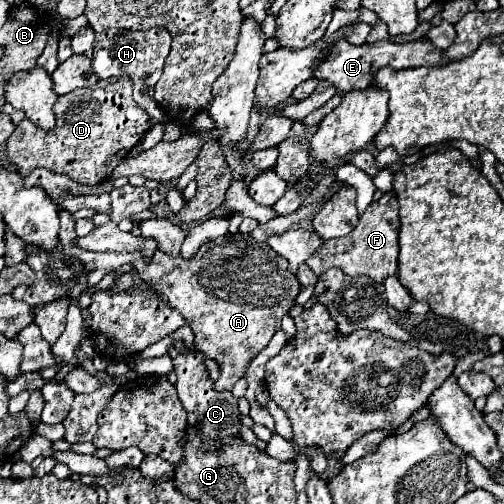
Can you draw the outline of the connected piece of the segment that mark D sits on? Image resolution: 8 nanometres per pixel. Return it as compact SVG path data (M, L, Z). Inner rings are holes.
M121 76L115 80L99 80L95 86L59 96L55 102L57 124L53 130L41 130L27 118L15 128L7 140L11 162L21 176L29 176L33 168L47 168L51 172L67 174L81 184L101 184L151 128L147 112L135 104L131 92L131 80Z

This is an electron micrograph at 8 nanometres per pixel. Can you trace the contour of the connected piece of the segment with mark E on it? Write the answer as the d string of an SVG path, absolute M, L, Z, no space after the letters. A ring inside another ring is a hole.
M343 38L343 40L335 40L335 52L331 52L331 56L327 56L327 60L323 60L323 64L319 64L319 68L315 70L315 78L333 82L337 92L349 92L353 88L365 90L371 86L373 72L383 66L391 66L397 70L417 68L417 66L439 66L439 64L449 62L449 60L443 60L443 52L445 50L435 48L427 38L421 38L415 42L405 42L405 44L387 40L387 42L363 44L363 46L353 46Z

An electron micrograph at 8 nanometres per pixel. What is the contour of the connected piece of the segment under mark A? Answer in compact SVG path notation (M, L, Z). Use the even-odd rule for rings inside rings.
M227 234L227 236L221 236L221 238L217 238L217 240L213 240L213 242L207 242L207 244L203 244L201 248L199 248L199 252L195 254L195 258L191 258L191 260L185 260L185 258L181 258L181 256L167 256L165 252L155 252L155 256L151 258L151 260L147 260L147 264L143 264L143 256L139 256L137 258L137 266L133 266L135 268L135 272L137 272L137 276L139 276L139 280L141 282L145 282L149 288L153 288L171 308L175 308L183 318L185 318L185 324L189 324L191 326L191 330L193 330L193 334L195 334L195 340L193 340L193 346L195 346L195 350L197 352L203 352L207 358L211 358L211 360L215 360L217 362L217 366L219 366L219 380L215 382L215 390L233 390L233 386L235 386L235 382L239 380L239 378L243 378L245 376L245 372L247 372L247 368L249 368L249 364L257 358L257 354L269 344L269 340L273 338L273 334L281 328L281 318L289 312L289 308L295 304L295 298L297 298L297 294L301 292L301 284L299 284L299 280L297 280L297 276L295 274L291 274L289 270L287 270L287 260L283 260L283 256L279 256L279 254L275 254L271 248L267 248L267 244L257 244L249 234Z

